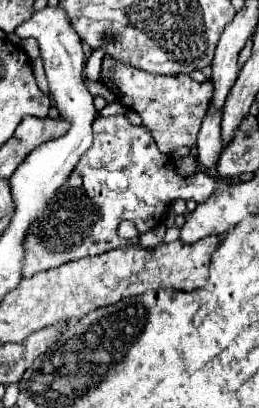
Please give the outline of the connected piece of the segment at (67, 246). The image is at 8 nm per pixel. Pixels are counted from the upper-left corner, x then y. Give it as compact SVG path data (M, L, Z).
M124 114L108 118L98 116L94 120L94 144L86 156L82 156L70 180L58 190L58 196L50 200L50 208L38 216L38 224L30 228L30 236L26 236L26 268L22 274L30 278L74 258L96 256L126 244L138 244L136 240L122 240L118 236L118 224L122 220L134 222L142 234L164 220L164 212L176 198L204 204L222 182L238 184L240 180L214 178L204 172L182 178L176 174L172 158L158 152L148 128L130 124Z

